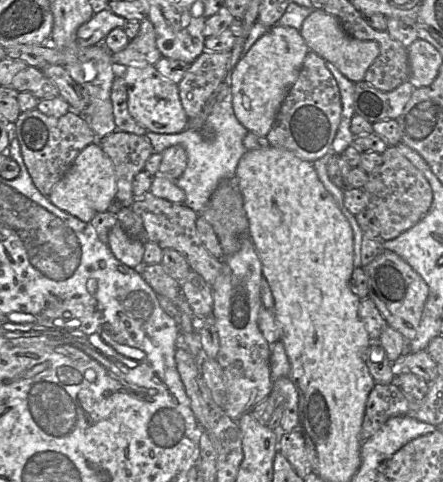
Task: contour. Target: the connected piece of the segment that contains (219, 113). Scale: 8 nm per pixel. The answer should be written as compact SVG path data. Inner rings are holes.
M232 94L217 104L208 116L203 128L212 128L215 138L211 142L204 140L201 132L188 128L176 134L158 134L147 132L153 152L161 154L166 148L173 145L182 146L188 157L183 174L175 181L176 185L185 193L184 205L201 214L209 204L210 197L219 183L236 177L239 160L247 151L243 139L249 132L236 118L232 106Z

